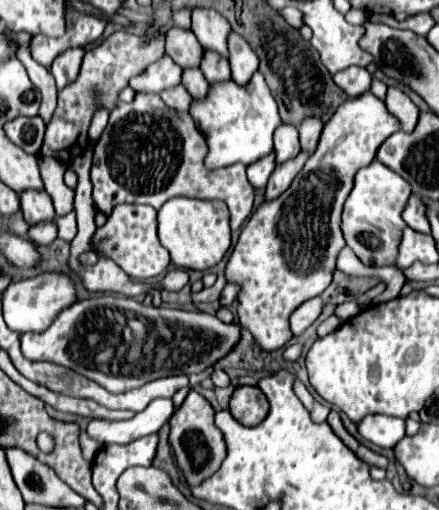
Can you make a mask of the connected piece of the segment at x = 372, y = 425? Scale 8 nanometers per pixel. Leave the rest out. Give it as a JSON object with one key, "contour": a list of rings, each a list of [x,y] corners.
{"contour":[[[374,414],[358,424],[358,432],[376,446],[394,448],[406,436],[406,420]]]}

